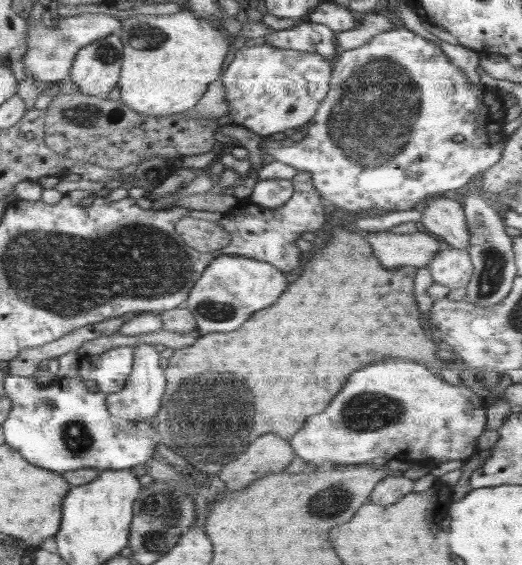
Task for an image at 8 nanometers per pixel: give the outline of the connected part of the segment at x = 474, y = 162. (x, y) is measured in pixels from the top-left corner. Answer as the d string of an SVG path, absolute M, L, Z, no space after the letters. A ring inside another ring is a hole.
M398 27L390 29L382 34L378 34L372 38L367 44L346 50L337 57L332 63L332 72L330 75L330 89L324 97L324 101L320 103L318 111L314 113L314 117L307 124L306 136L291 147L277 146L277 143L264 140L260 144L261 154L267 156L272 154L276 161L293 166L298 171L308 171L312 175L313 186L321 195L325 205L329 208L342 208L346 214L357 214L358 216L365 215L370 210L378 210L382 208L382 212L402 212L403 210L413 209L418 202L426 200L427 196L435 198L442 197L444 193L450 192L468 185L479 174L494 166L501 158L506 147L506 135L502 132L502 124L506 116L506 108L502 104L502 100L498 98L498 89L493 86L478 82L473 84L464 76L464 72L450 62L440 46L426 40L422 36L416 35L415 32L408 30L406 27ZM456 136L464 136L462 142L456 142Z

